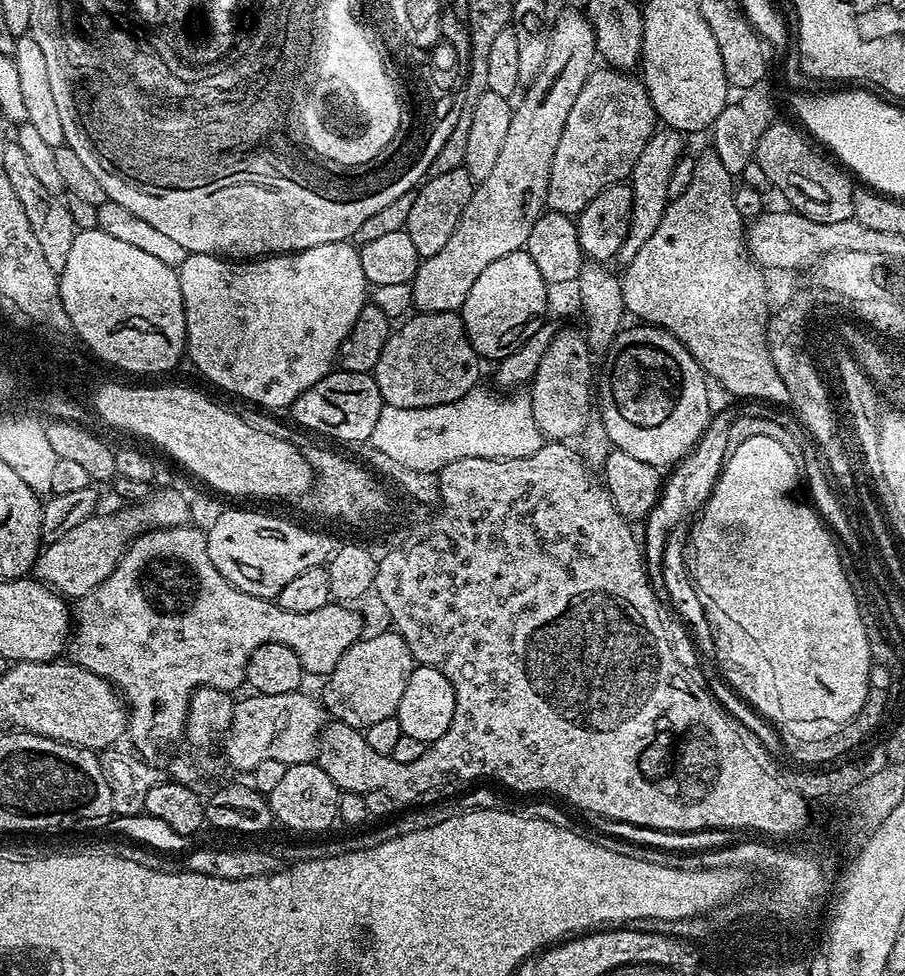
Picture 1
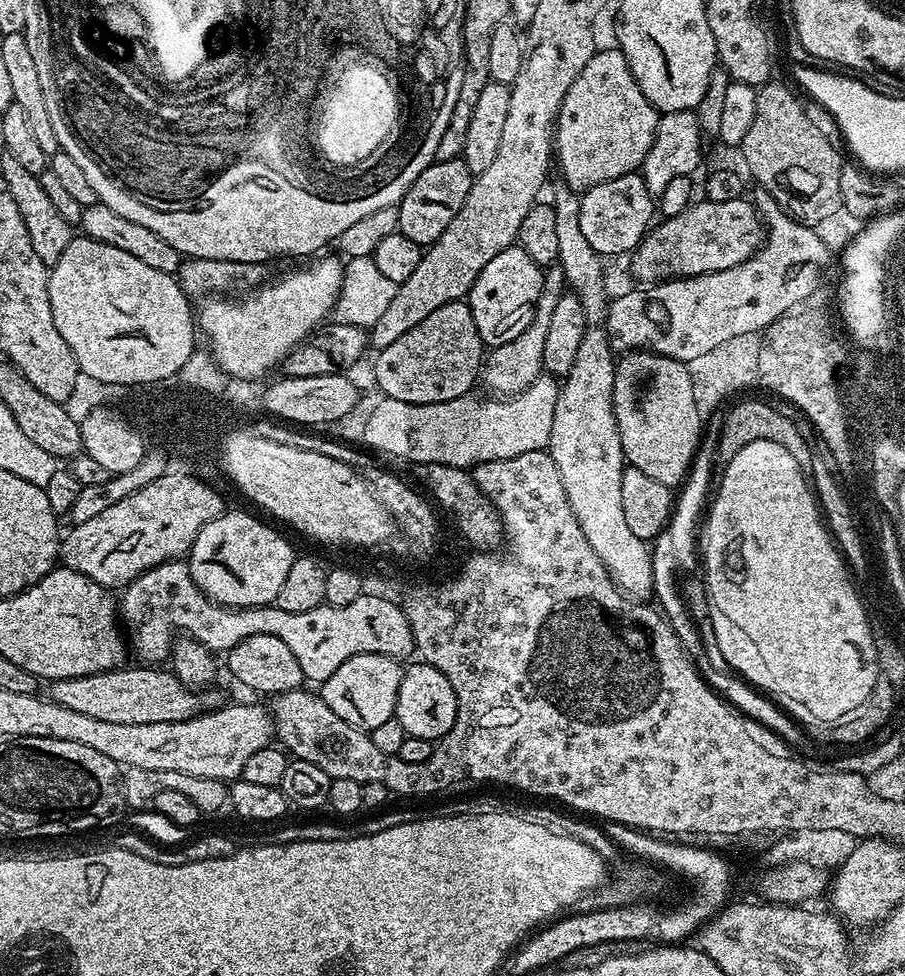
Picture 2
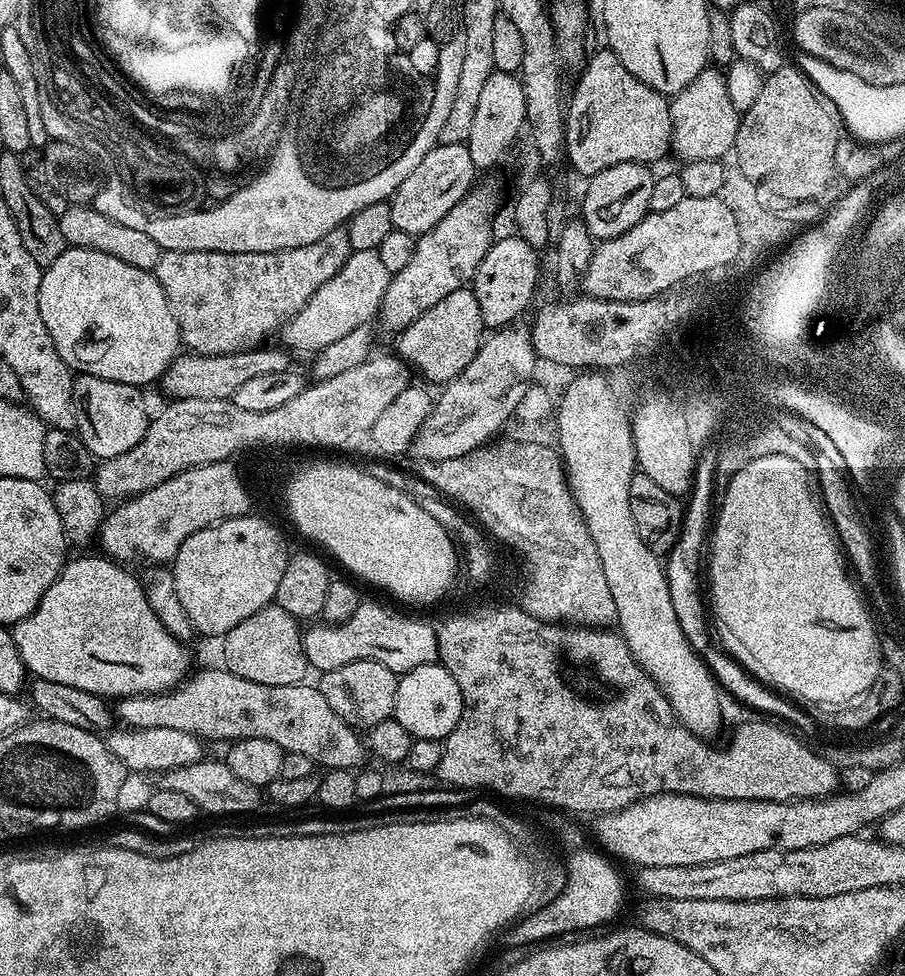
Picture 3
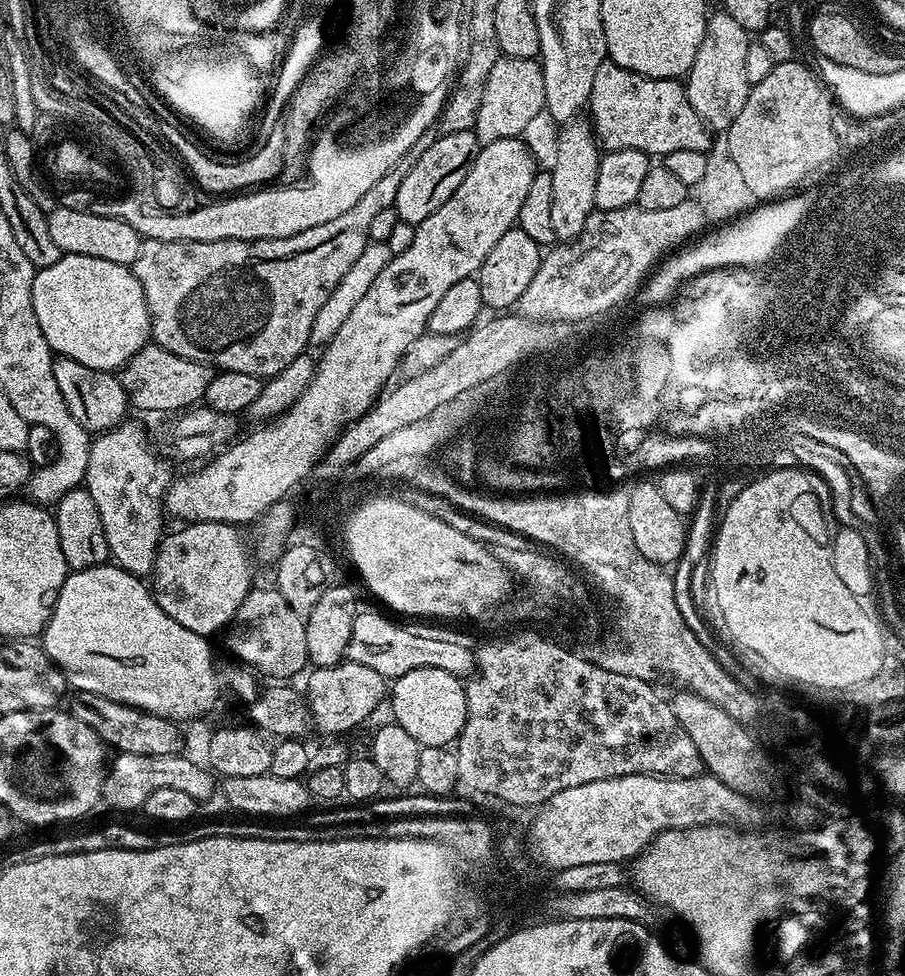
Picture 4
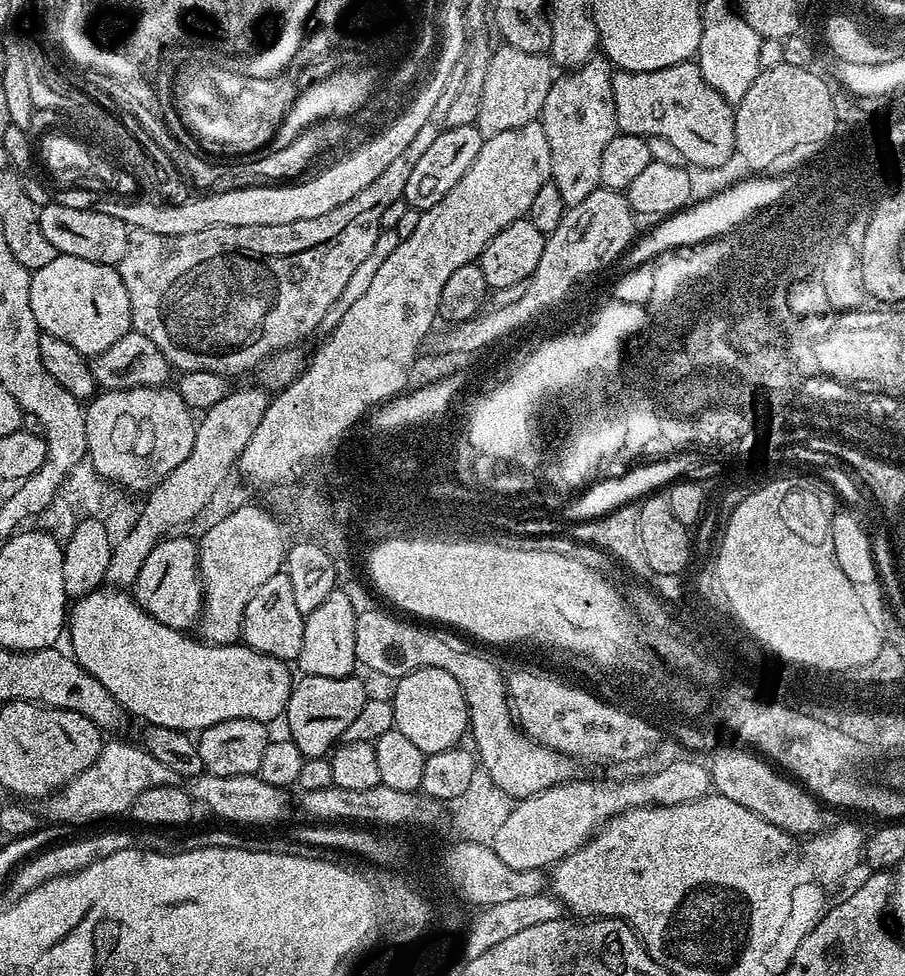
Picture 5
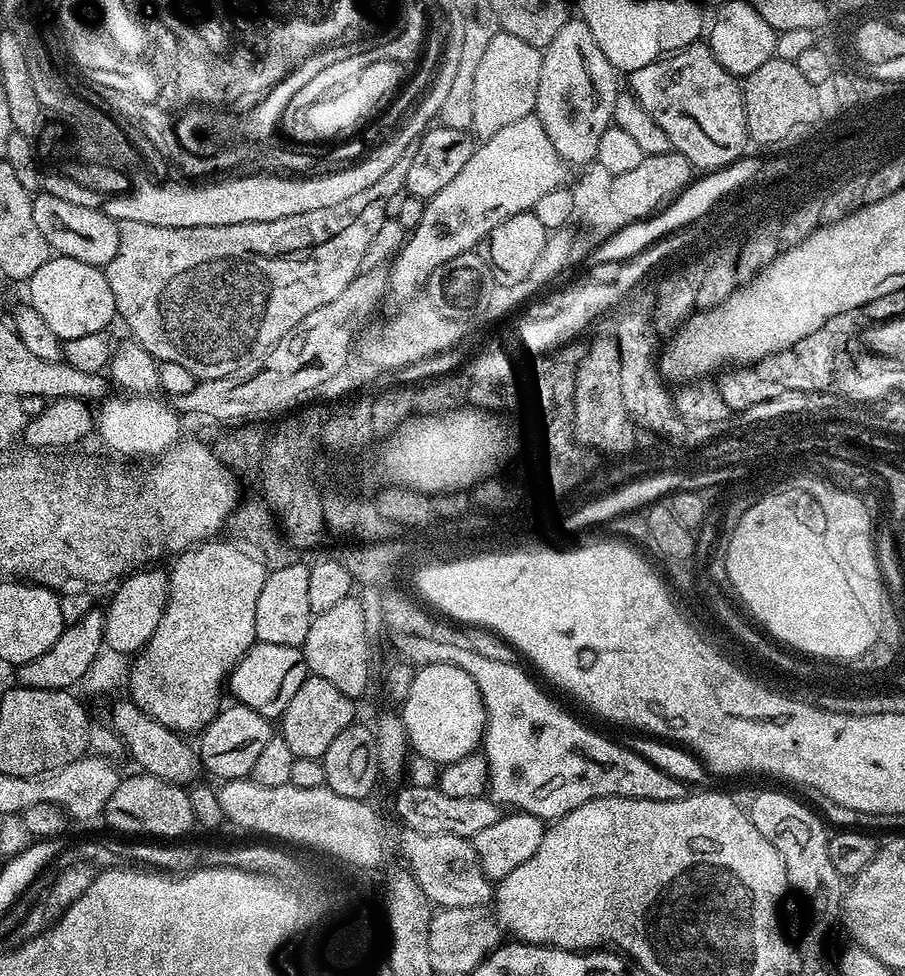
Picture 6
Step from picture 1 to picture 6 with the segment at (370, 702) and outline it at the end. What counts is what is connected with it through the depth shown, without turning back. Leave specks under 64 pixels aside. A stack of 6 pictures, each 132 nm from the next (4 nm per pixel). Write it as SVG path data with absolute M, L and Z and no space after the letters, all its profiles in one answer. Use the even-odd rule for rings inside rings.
M309 675L302 687L290 698L290 706L278 717L278 735L284 739L286 746L290 746L290 754L296 758L314 758L319 760L324 757L330 742L346 730L357 719L353 697L342 694L342 690L330 686L326 678Z

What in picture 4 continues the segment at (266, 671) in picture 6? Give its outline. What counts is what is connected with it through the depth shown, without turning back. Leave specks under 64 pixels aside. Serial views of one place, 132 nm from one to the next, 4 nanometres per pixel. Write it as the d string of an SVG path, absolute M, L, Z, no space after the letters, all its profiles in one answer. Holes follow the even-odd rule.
M115 562L69 571L42 633L45 654L59 666L75 691L102 694L102 698L175 722L212 716L230 707L235 700L251 702L258 695L257 673L227 655L219 656L212 649L212 643L209 637L178 626L178 622L158 606L149 585Z

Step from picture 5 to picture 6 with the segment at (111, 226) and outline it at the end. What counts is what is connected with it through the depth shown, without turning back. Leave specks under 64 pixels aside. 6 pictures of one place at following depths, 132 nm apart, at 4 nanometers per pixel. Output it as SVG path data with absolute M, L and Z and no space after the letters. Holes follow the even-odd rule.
M41 191L33 195L34 222L42 238L51 246L53 253L66 258L78 258L78 262L86 262L97 266L106 266L110 258L118 250L119 223L112 220L100 208L74 206L71 202L54 198L54 194Z

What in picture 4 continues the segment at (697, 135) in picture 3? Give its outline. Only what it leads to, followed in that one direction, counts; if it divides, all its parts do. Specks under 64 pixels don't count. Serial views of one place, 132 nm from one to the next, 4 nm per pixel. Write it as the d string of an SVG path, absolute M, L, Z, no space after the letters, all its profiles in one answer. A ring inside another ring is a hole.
M723 10L713 11L706 22L702 46L694 54L694 62L686 77L688 101L698 114L698 118L708 125L709 129L727 130L738 118L742 106L746 106L749 82L746 78L746 50L750 43L750 33L730 14Z

